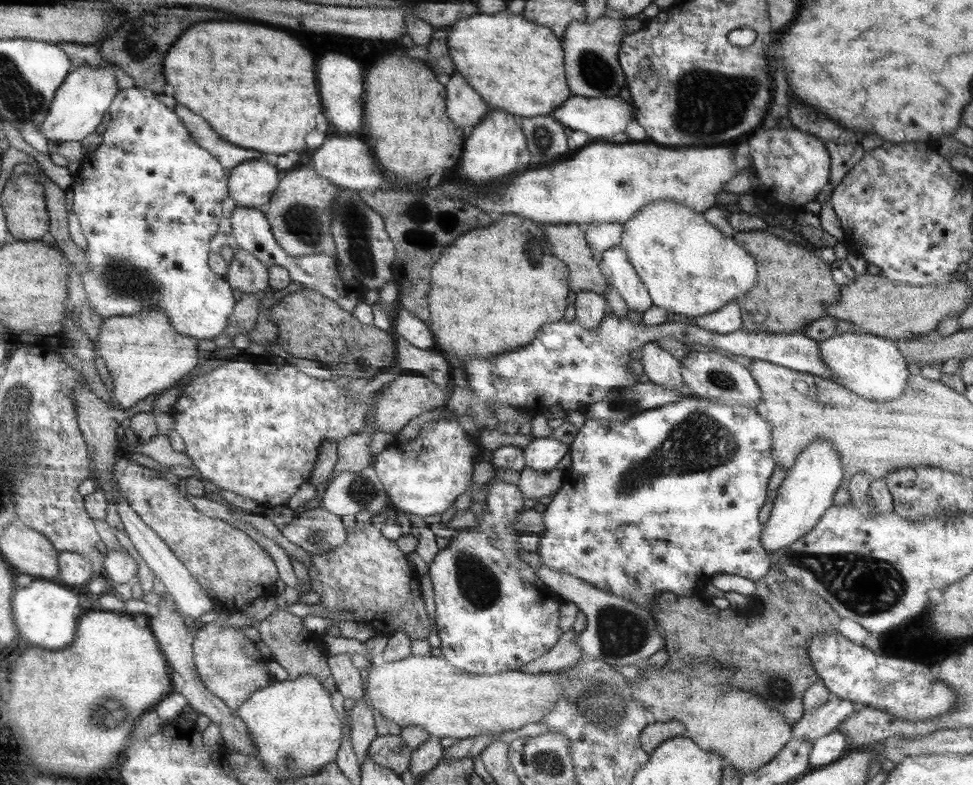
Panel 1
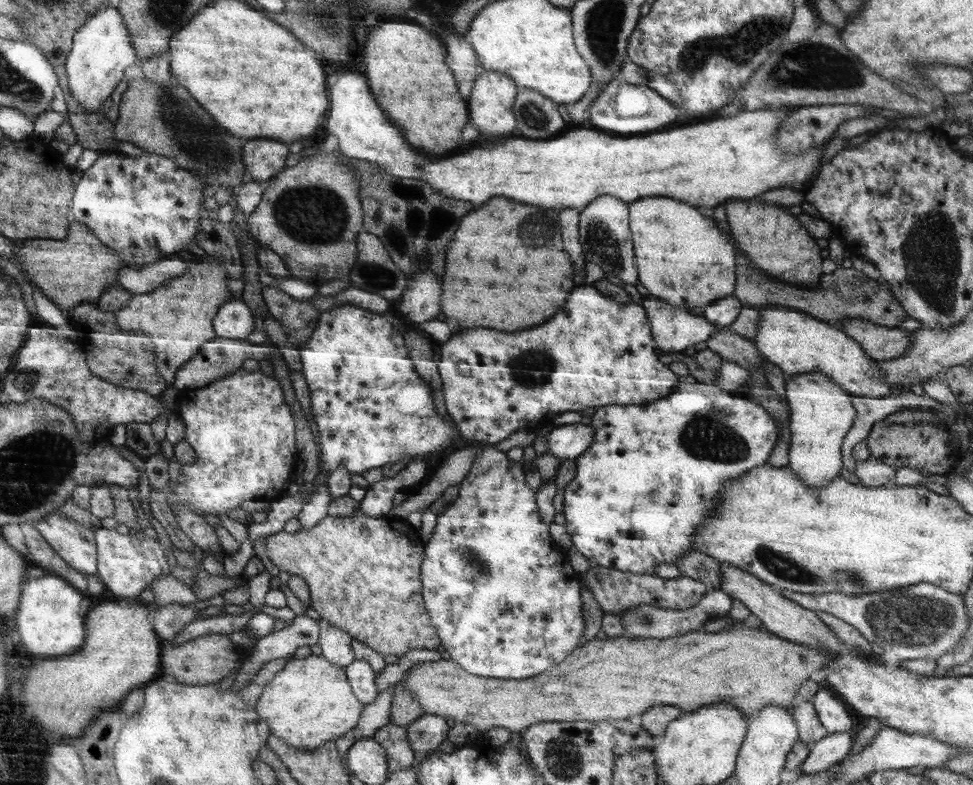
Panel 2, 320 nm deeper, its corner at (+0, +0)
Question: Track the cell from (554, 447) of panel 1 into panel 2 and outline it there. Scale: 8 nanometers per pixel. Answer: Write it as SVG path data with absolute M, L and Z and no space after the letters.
M568 424L565 426L551 426L548 437L548 453L552 454L560 461L566 459L576 459L582 453L588 452L592 448L594 437L594 427L590 424Z

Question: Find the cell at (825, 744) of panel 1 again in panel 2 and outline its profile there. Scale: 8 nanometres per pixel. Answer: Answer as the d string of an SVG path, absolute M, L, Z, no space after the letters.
M820 688L810 701L816 709L822 726L829 734L845 733L851 730L854 720L850 716L848 708L836 698L836 693L832 693L826 688Z

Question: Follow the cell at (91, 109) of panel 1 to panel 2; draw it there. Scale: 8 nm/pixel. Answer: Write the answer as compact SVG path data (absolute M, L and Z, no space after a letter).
M116 7L102 8L91 15L74 33L65 71L69 77L69 91L88 112L96 112L106 96L112 94L116 84L122 80L124 70L138 62L137 49L126 26L125 19Z

